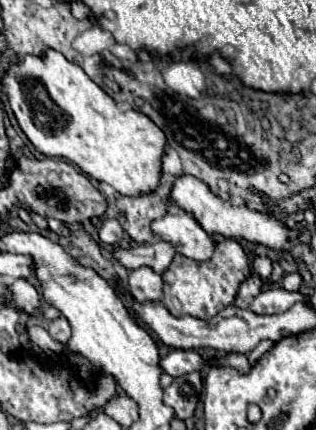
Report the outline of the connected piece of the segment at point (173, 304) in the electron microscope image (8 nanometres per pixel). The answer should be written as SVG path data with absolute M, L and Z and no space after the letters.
M233 239L215 241L215 253L207 261L191 261L183 255L175 255L171 265L161 273L163 277L163 305L171 315L191 315L209 321L225 307L233 305L239 285L251 275L251 263L241 245Z

